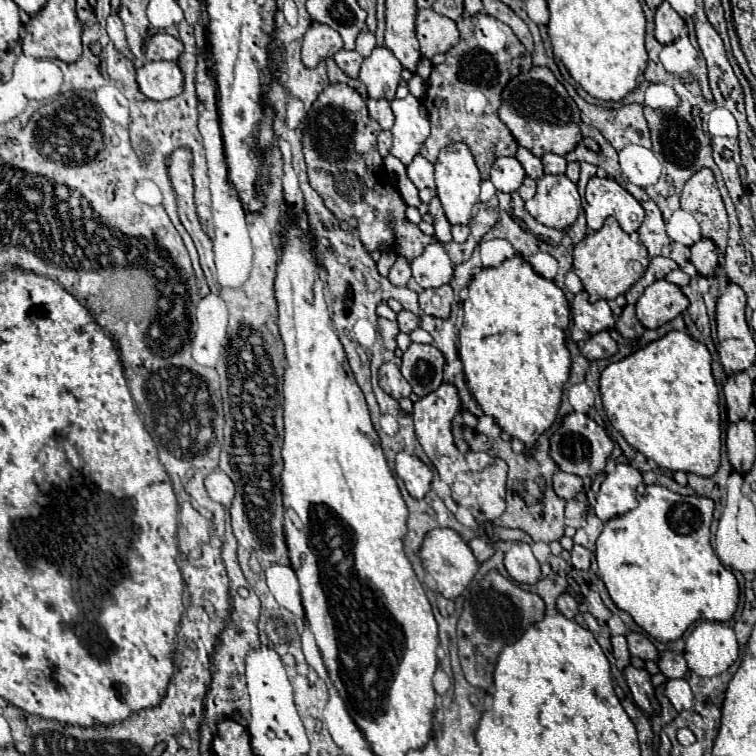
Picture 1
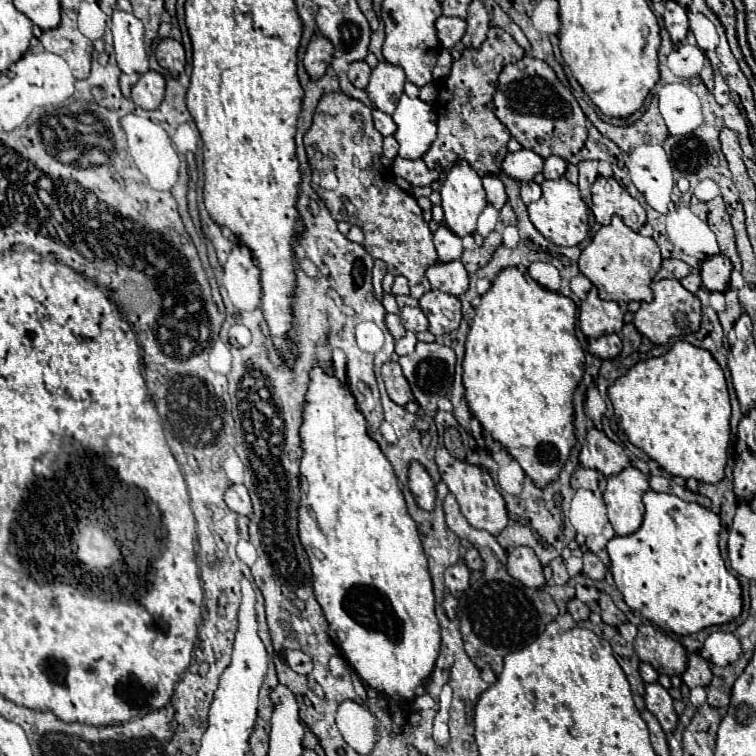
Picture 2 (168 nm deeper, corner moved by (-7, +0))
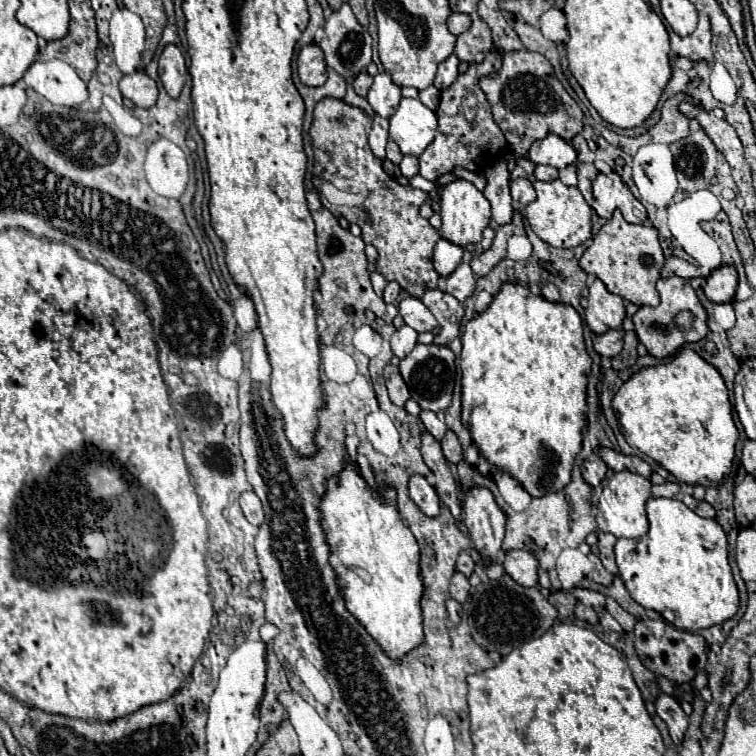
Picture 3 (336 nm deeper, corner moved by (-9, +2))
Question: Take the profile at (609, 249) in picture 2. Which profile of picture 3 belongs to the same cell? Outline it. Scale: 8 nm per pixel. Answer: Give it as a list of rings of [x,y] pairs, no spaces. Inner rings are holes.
[[[621,211],[613,213],[613,217],[599,229],[599,233],[593,237],[593,243],[587,247],[587,251],[579,259],[581,269],[601,279],[611,293],[635,305],[649,305],[649,307],[659,305],[655,283],[661,277],[659,273],[663,269],[663,263],[665,263],[665,257],[659,245],[657,229],[627,223]]]

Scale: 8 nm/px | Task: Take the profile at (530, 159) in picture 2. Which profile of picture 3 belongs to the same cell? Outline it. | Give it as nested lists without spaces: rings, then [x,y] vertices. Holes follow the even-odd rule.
[[[547,135],[545,139],[539,139],[529,149],[529,159],[537,165],[551,165],[551,167],[567,167],[575,165],[577,161],[577,149],[573,143],[561,139],[559,135]]]

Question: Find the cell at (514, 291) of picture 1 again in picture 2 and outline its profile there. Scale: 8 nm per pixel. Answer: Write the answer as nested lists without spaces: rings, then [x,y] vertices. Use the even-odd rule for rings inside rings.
[[[503,269],[495,281],[491,283],[491,289],[481,295],[481,303],[479,307],[475,309],[475,317],[473,317],[473,325],[469,329],[469,335],[467,335],[467,341],[465,341],[465,359],[463,359],[463,385],[467,389],[467,405],[471,409],[471,413],[481,421],[481,427],[485,427],[485,431],[489,431],[493,435],[493,439],[497,439],[503,447],[507,447],[509,455],[513,459],[517,459],[523,467],[523,471],[539,485],[539,487],[545,487],[549,481],[557,479],[559,471],[563,469],[567,457],[569,457],[569,451],[575,443],[575,437],[573,437],[573,391],[575,387],[579,385],[581,377],[583,377],[583,365],[585,365],[585,355],[583,355],[583,349],[575,337],[575,303],[561,295],[561,293],[555,293],[555,291],[549,291],[545,287],[541,287],[535,279],[531,279],[531,275],[527,271],[521,271],[521,269]]]

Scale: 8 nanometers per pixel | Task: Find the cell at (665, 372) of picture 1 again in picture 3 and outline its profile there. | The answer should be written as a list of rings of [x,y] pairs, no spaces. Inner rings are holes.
[[[683,349],[667,363],[635,373],[615,393],[613,409],[625,441],[665,467],[679,481],[713,487],[729,475],[739,437],[733,423],[729,391],[719,371],[695,351]]]

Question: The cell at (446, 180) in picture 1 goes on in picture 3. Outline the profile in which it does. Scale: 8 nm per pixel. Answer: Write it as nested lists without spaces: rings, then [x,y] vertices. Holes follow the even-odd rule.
[[[457,179],[453,183],[449,183],[443,193],[441,193],[441,237],[467,249],[473,243],[479,243],[483,237],[483,229],[489,225],[491,219],[491,207],[489,201],[485,199],[485,195],[469,181],[465,179]]]

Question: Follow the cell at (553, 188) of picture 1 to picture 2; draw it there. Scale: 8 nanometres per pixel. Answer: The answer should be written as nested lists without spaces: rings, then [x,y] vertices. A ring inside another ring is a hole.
[[[559,177],[559,179],[545,179],[541,189],[543,189],[541,199],[531,203],[531,205],[527,205],[527,211],[529,211],[529,217],[531,217],[533,225],[551,243],[565,245],[565,247],[581,243],[587,237],[587,233],[589,233],[589,225],[587,225],[589,209],[587,209],[585,201],[579,195],[579,187],[573,185],[571,181],[567,181],[565,177]]]

